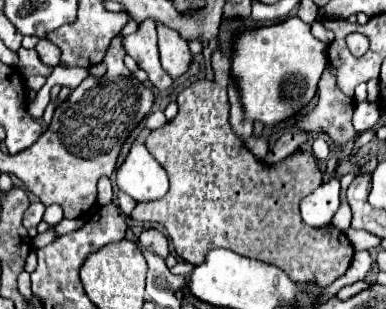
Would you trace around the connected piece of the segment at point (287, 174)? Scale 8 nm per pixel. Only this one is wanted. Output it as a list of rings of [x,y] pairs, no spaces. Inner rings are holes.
[[[251,17],[245,20],[239,20],[237,18],[222,18],[218,41],[221,47],[226,47],[226,50],[220,49],[212,54],[212,70],[214,70],[214,78],[212,78],[212,80],[206,80],[206,78],[204,78],[204,80],[198,80],[198,82],[194,82],[192,86],[188,86],[186,90],[182,90],[182,92],[178,94],[178,106],[180,106],[180,110],[178,110],[176,118],[170,120],[170,122],[168,122],[166,126],[162,126],[160,130],[150,132],[150,136],[146,138],[146,148],[148,148],[148,152],[150,152],[150,154],[152,154],[152,156],[164,166],[164,170],[168,172],[168,178],[170,178],[170,190],[168,190],[166,196],[162,196],[160,200],[154,200],[154,202],[138,202],[138,206],[132,210],[130,216],[136,218],[136,220],[150,220],[150,222],[158,222],[158,224],[162,224],[162,226],[166,228],[164,232],[166,232],[166,236],[170,238],[170,242],[174,244],[178,256],[184,258],[186,262],[194,264],[194,266],[198,266],[198,264],[206,258],[206,252],[208,252],[208,250],[212,250],[212,248],[226,248],[226,250],[232,250],[232,252],[242,254],[242,256],[246,256],[246,258],[254,258],[254,260],[260,260],[260,262],[266,262],[266,264],[274,264],[274,266],[282,268],[282,270],[290,276],[290,280],[294,280],[294,282],[314,282],[314,284],[318,284],[320,288],[326,288],[326,286],[330,286],[334,280],[338,280],[338,278],[348,270],[348,266],[350,266],[350,262],[352,262],[352,256],[354,256],[354,248],[352,248],[350,240],[346,238],[346,234],[340,232],[338,228],[334,228],[334,226],[330,226],[330,228],[326,228],[326,226],[324,226],[324,228],[312,228],[312,226],[306,226],[306,222],[304,222],[302,216],[300,216],[300,202],[302,202],[302,198],[308,196],[310,192],[314,192],[314,188],[318,188],[318,186],[322,184],[322,170],[320,170],[316,158],[314,158],[310,152],[302,152],[302,150],[298,150],[298,152],[290,154],[286,160],[282,160],[282,162],[278,162],[278,164],[274,164],[274,166],[264,166],[260,160],[254,158],[254,154],[244,146],[244,142],[232,132],[232,128],[230,128],[230,124],[228,124],[228,112],[230,112],[230,102],[228,102],[228,82],[230,82],[228,72],[230,72],[230,58],[228,58],[228,56],[232,51],[232,40],[234,40],[236,32],[242,30],[242,28],[257,28],[262,25],[270,24],[271,23],[256,23]]]

